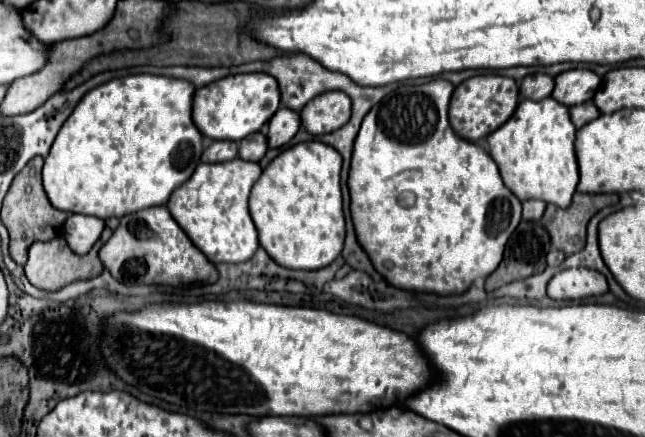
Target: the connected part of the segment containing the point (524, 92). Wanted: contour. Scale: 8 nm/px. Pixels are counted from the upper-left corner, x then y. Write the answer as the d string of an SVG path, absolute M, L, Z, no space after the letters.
M531 74L531 76L525 76L521 80L521 86L519 86L519 94L527 100L543 100L547 96L551 96L555 88L555 82L551 76L547 74Z

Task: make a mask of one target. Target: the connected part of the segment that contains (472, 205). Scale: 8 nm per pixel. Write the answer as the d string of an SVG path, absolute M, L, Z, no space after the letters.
M431 80L427 84L399 86L393 94L385 96L379 104L375 104L369 110L369 114L363 118L363 124L361 124L361 130L357 134L355 148L353 148L353 160L351 160L351 170L349 170L349 182L347 184L349 184L349 194L351 194L351 220L353 220L353 226L355 226L357 242L367 252L375 270L391 286L401 288L401 290L409 290L409 292L429 292L429 294L439 294L439 296L467 292L469 286L473 284L473 280L487 278L491 272L497 270L497 266L503 258L505 244L507 244L509 236L513 234L513 230L517 228L517 224L521 220L521 202L503 184L503 180L499 176L499 168L493 162L493 158L487 154L487 150L483 150L481 146L477 146L469 140L459 138L451 130L449 118L447 118L447 108L449 108L449 100L451 100L453 90L455 90L453 84L447 82L447 80Z

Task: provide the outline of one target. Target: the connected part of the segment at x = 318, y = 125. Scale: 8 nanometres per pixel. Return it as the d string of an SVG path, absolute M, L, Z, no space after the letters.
M325 92L309 100L301 110L301 124L319 136L333 132L351 118L351 98L345 92Z

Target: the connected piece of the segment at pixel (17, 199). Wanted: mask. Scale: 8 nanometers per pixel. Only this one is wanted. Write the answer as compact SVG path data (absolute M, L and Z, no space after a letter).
M35 156L13 180L5 200L3 200L3 208L1 208L1 220L9 232L9 254L17 264L25 264L27 262L27 248L41 240L41 242L49 242L55 236L61 234L63 222L71 216L69 212L57 210L53 208L53 204L49 202L43 184L41 184L41 168L43 168L43 158Z

